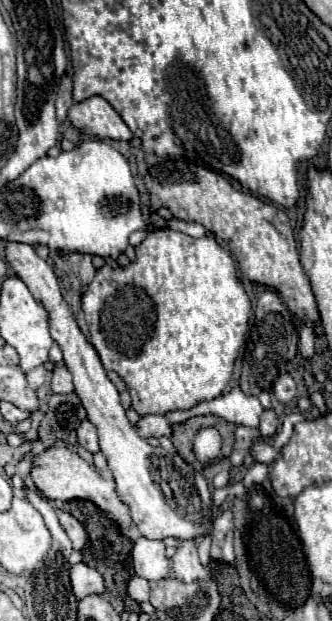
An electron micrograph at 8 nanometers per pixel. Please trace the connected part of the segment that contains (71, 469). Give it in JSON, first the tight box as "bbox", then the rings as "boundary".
{"bbox":[32,445,132,529],"boundary":[[[56,445],[56,449],[48,449],[48,453],[38,453],[34,455],[32,461],[32,481],[38,487],[38,491],[44,493],[50,501],[70,501],[70,499],[88,499],[96,503],[104,513],[108,513],[110,519],[118,521],[124,529],[132,527],[132,517],[128,505],[118,497],[116,493],[116,483],[114,479],[104,479],[92,465],[88,465],[76,451]]]}

